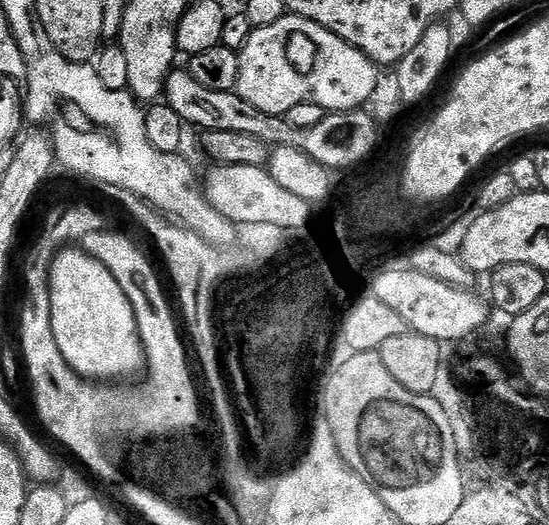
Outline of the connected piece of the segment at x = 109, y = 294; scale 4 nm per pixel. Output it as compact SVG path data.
M63 249L57 252L54 263L50 266L50 295L51 295L51 325L56 344L59 345L64 360L71 366L77 375L82 376L86 381L108 381L104 379L122 379L125 375L134 375L144 367L144 348L142 337L139 334L140 319L135 314L134 307L126 296L126 289L122 288L116 281L116 277L105 268L100 261L94 259L88 252L81 249Z

